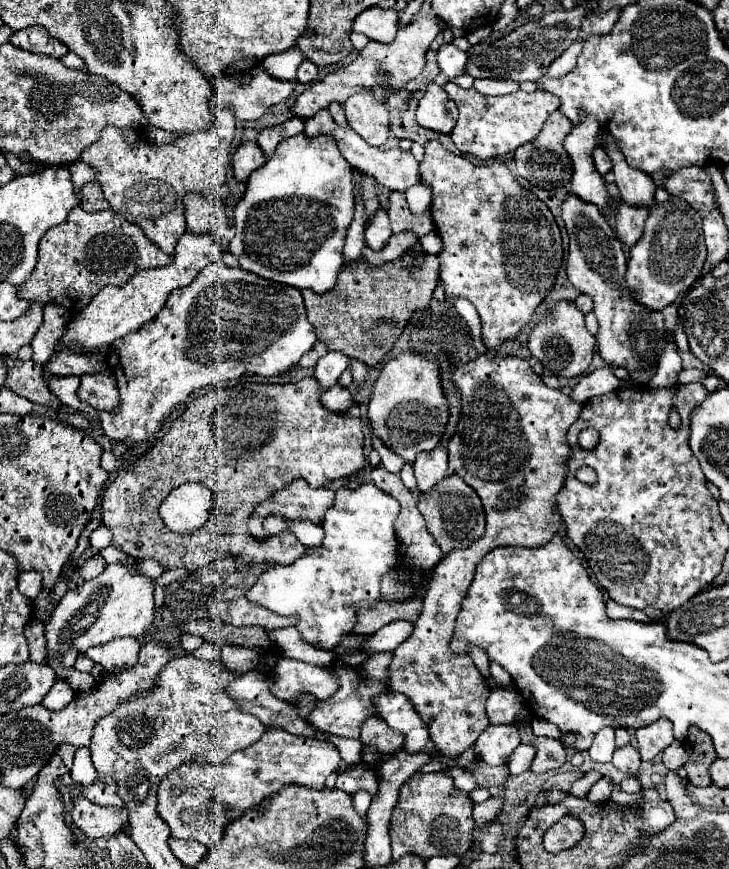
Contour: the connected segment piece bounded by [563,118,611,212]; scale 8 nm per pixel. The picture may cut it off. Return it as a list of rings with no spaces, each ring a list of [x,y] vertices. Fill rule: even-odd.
[[[583,118],[577,126],[571,128],[563,146],[571,158],[573,176],[571,176],[571,192],[577,194],[581,200],[599,206],[599,210],[611,210],[609,194],[605,190],[603,176],[597,174],[593,166],[593,150],[597,146],[597,132],[601,124],[597,118]]]

